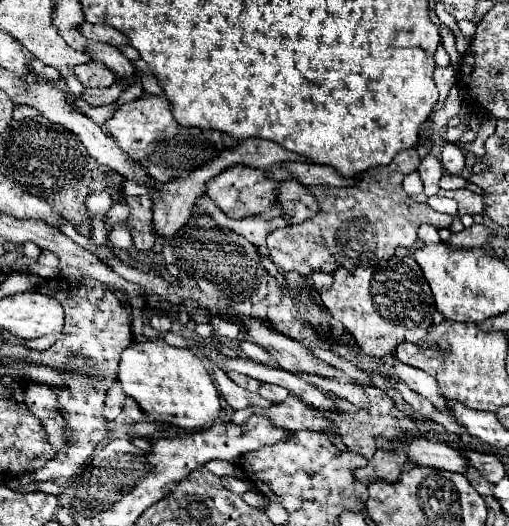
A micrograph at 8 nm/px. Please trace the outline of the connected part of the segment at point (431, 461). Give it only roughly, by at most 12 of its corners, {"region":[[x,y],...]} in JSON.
{"region":[[425,437],[411,441],[409,461],[459,473],[469,469],[463,451]]}

